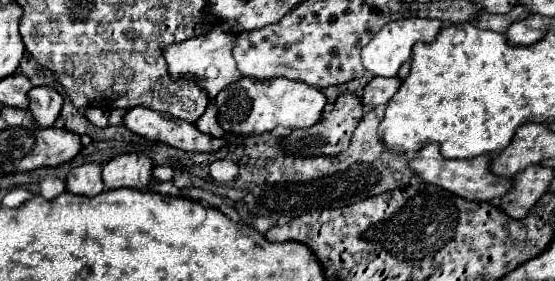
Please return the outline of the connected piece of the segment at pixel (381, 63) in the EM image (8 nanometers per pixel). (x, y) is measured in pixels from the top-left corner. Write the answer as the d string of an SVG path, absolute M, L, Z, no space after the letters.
M406 17L392 21L384 25L372 39L370 43L362 49L362 65L368 69L372 75L380 77L394 77L400 69L400 65L412 55L412 47L416 41L434 41L436 33L440 31L442 21L438 19L420 19L420 17Z

